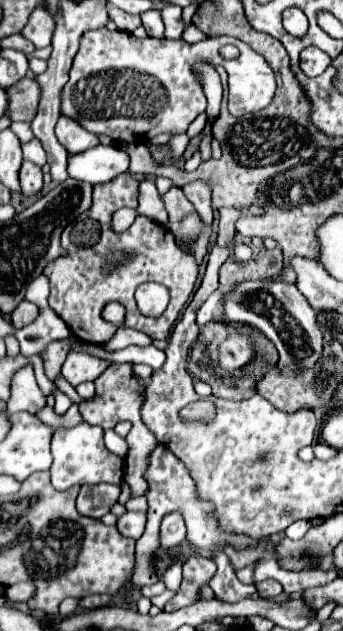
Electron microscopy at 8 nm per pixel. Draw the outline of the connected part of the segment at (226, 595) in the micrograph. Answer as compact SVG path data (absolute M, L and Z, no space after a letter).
M213 549L211 559L217 565L215 579L211 579L211 589L217 599L223 599L227 603L237 603L237 601L243 601L245 597L251 597L255 593L253 585L243 585L237 579L227 555L221 549Z

